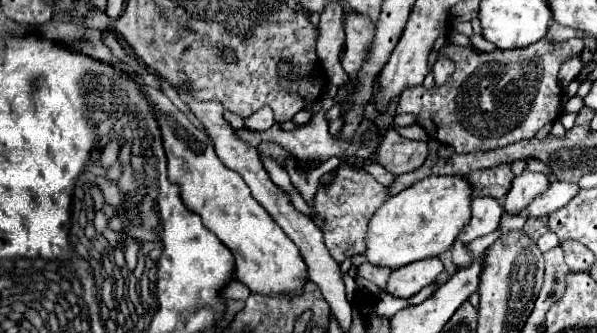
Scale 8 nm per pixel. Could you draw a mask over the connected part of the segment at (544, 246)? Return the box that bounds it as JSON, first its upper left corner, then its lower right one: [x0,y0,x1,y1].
[537,232,559,253]

